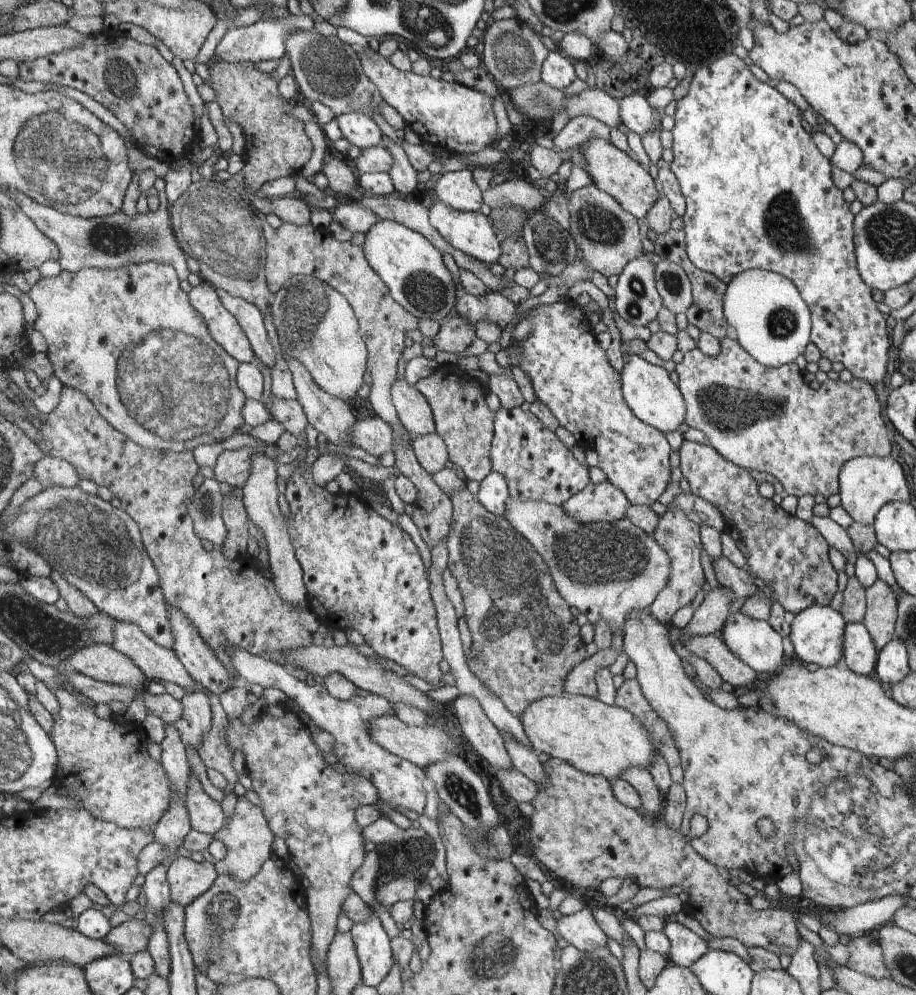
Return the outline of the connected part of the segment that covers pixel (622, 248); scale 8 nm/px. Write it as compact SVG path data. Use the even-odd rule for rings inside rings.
M594 182L591 185L576 189L568 194L568 208L570 213L569 233L575 240L576 247L580 247L584 260L579 257L572 264L567 265L560 274L542 274L548 285L568 285L569 288L582 280L590 280L592 271L601 272L604 276L620 274L630 261L642 256L642 238L638 230L638 220L612 198L606 191L602 191Z

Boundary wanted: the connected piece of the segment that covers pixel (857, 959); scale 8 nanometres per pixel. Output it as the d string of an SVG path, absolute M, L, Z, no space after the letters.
M860 934L852 937L848 944L850 958L846 965L862 974L878 979L890 977L883 963L883 952L873 934Z

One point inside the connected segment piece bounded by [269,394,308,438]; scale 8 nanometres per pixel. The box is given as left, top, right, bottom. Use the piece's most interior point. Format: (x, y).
(290, 414)

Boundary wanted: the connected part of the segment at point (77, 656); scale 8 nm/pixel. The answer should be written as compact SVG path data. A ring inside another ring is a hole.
M110 645L87 646L74 653L65 664L94 680L111 685L129 685L140 690L148 682L148 676L128 655Z

